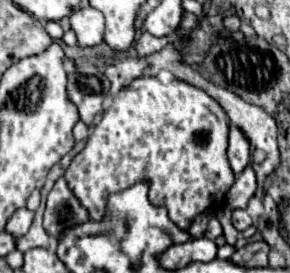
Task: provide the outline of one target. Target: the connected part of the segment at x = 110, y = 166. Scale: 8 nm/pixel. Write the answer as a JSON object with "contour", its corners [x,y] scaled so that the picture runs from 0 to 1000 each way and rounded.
{"contour":[[[490,278],[455,293],[448,315],[421,322],[414,344],[386,366],[379,396],[359,403],[345,454],[331,454],[317,469],[317,498],[303,498],[297,542],[248,586],[221,652],[255,718],[310,777],[317,806],[359,799],[372,755],[366,725],[386,703],[448,689],[476,667],[510,667],[517,747],[566,755],[579,769],[579,799],[621,842],[648,842],[648,821],[662,821],[683,784],[703,784],[759,747],[793,681],[807,674],[807,630],[786,601],[779,542],[786,425],[738,359],[621,293],[559,308],[545,286]]]}

